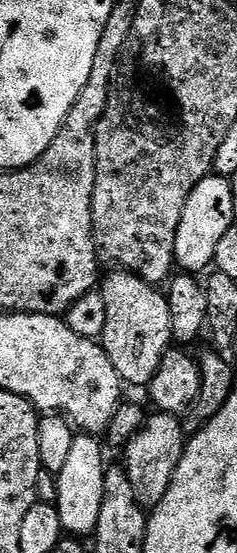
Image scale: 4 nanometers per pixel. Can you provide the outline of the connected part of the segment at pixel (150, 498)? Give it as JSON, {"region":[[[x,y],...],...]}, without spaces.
{"region":[[[152,413],[145,418],[142,430],[123,448],[122,466],[130,477],[134,497],[140,502],[141,507],[157,507],[162,497],[166,497],[166,489],[170,489],[170,481],[178,469],[178,461],[182,461],[184,456],[185,442],[186,436],[177,416]]]}

